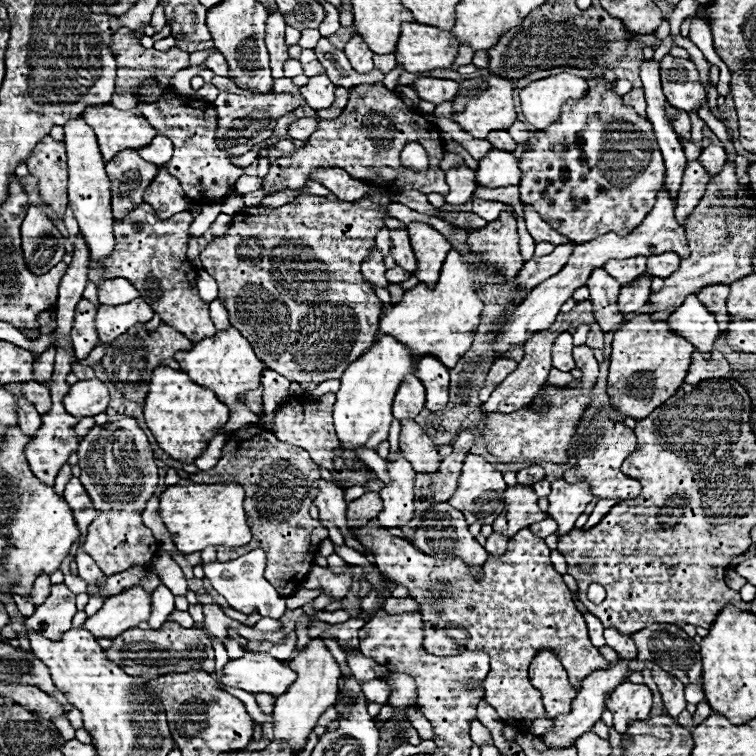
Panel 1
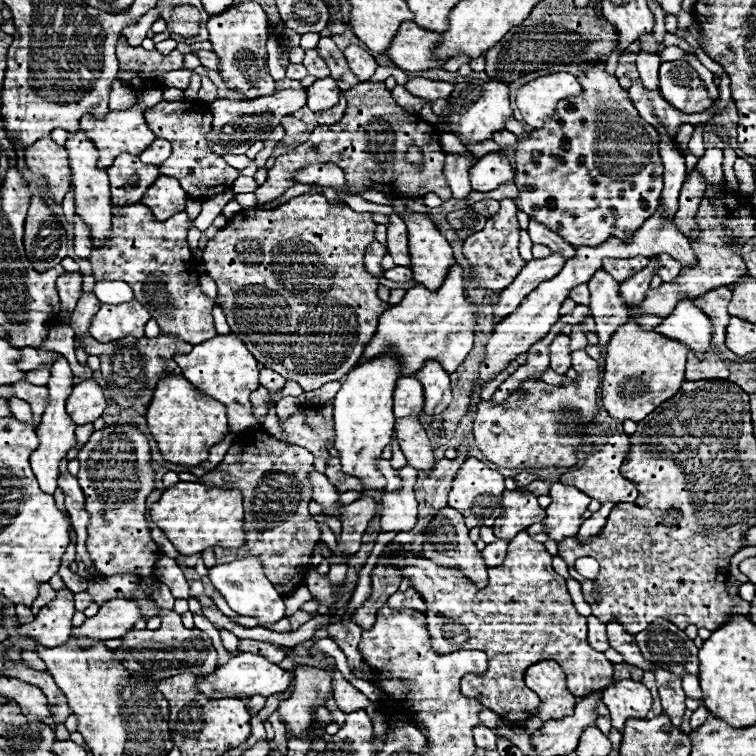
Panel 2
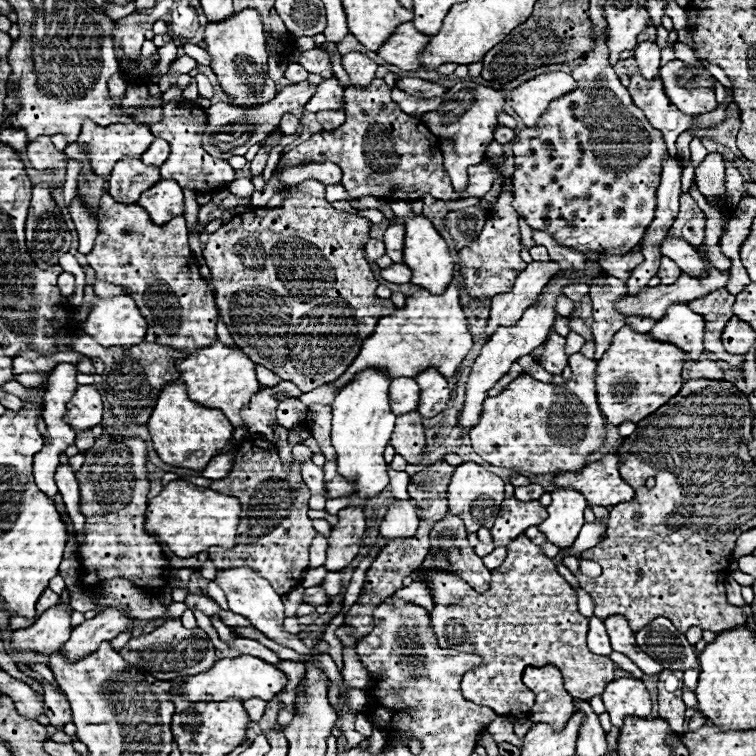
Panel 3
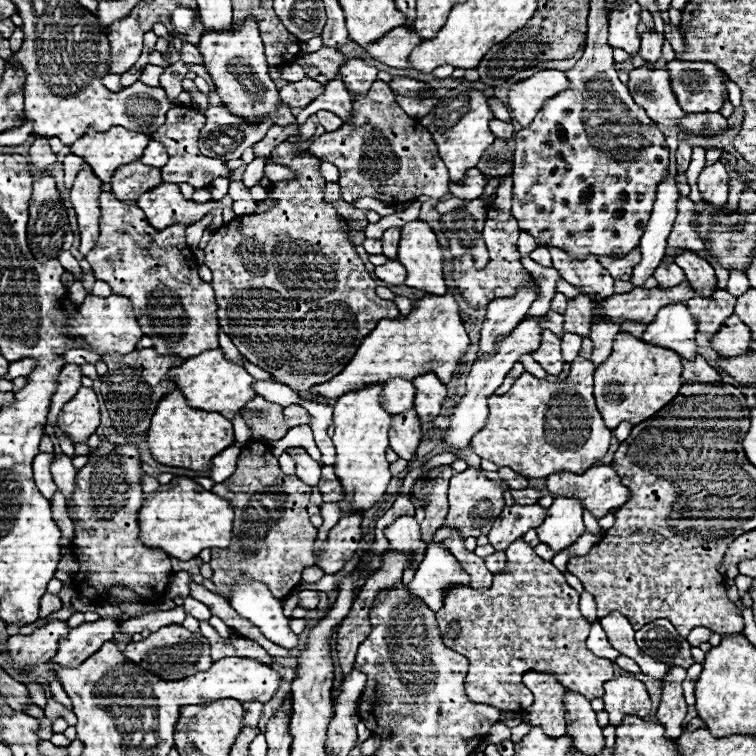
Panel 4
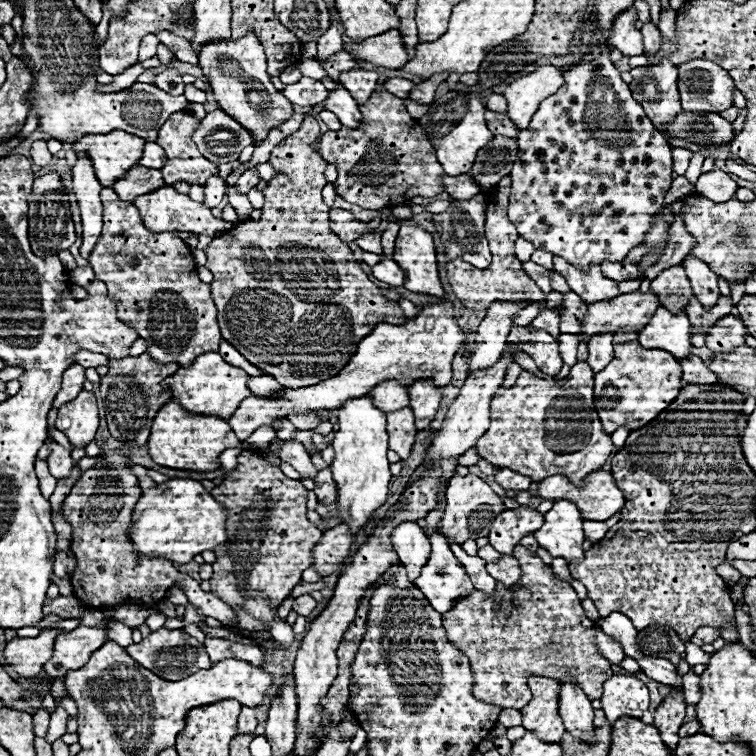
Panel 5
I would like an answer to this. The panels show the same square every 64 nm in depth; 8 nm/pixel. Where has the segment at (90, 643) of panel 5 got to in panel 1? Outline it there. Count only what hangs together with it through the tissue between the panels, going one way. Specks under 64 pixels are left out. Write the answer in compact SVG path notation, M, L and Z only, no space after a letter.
M132 586L116 596L110 596L96 612L90 616L82 628L88 628L96 638L116 638L120 632L146 622L152 612L152 594L142 586Z

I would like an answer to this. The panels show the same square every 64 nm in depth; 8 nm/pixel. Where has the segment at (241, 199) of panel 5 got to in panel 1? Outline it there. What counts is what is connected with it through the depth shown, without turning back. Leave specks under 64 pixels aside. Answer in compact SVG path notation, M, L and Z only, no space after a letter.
M242 176L236 182L236 192L238 194L248 194L248 192L254 192L258 188L262 188L262 178L258 178L258 176Z

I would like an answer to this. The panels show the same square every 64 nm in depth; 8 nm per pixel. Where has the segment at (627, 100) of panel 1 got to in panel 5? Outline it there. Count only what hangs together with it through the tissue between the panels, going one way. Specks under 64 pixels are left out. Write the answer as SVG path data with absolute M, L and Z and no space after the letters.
M662 60L662 64L658 64L658 66L632 68L630 74L632 74L632 82L630 82L632 98L644 108L646 116L656 124L656 128L660 132L664 132L666 124L672 122L682 112L680 96L678 96L678 88L676 88L676 64L672 64L670 60Z

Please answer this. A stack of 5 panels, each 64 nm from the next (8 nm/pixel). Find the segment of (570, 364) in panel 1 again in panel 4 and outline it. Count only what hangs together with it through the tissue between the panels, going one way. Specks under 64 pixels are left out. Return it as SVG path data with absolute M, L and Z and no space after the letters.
M544 330L542 336L542 344L536 352L532 352L532 358L552 376L558 376L562 372L562 366L566 364L562 358L562 350L560 350L562 338L558 338L554 332Z

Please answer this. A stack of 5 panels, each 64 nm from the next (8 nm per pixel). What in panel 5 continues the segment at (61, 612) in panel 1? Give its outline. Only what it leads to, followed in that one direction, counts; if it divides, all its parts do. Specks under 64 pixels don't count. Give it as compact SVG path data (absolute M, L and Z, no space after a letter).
M52 628L52 630L42 630L36 638L14 638L14 640L10 640L10 642L6 644L6 650L4 650L6 662L8 662L20 676L24 676L24 678L36 676L36 674L42 670L42 666L52 658L52 646L54 646L54 640L56 640L56 636L58 636L60 632L64 632L64 630Z

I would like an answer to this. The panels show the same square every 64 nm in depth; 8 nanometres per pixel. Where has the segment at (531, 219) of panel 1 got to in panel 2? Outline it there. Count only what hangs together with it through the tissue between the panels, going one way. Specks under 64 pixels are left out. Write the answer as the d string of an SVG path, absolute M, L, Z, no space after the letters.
M530 220L528 232L530 232L530 238L532 238L534 244L546 244L546 246L552 248L552 252L564 252L566 260L574 256L574 246L568 244L566 240L562 240L556 232L552 232L550 228L546 228L544 224L540 224L536 220Z

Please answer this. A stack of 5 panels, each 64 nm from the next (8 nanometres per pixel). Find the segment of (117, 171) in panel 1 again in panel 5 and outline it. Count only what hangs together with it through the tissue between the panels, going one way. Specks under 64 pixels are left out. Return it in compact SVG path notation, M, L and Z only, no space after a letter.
M132 166L130 170L124 172L122 178L118 178L112 188L114 192L120 196L120 200L124 202L134 202L136 196L142 196L142 194L148 194L148 192L154 192L158 190L160 186L164 186L164 180L162 180L162 174L160 170L154 170L154 168L146 168L146 166Z

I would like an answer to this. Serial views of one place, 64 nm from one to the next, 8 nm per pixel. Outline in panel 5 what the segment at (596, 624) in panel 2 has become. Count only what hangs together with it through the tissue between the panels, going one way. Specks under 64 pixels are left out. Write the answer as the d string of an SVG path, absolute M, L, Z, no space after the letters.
M596 626L596 636L594 636L594 640L596 640L596 648L598 648L598 652L608 660L608 662L612 662L612 664L620 664L622 660L624 660L624 652L622 652L622 648L618 646L618 642L614 642L610 636L606 636L598 626Z

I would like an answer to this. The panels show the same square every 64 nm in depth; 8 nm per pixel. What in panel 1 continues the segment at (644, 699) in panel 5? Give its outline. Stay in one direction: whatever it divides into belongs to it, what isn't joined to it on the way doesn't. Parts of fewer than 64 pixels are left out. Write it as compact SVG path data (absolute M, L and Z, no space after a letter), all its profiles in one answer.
M624 682L616 688L616 692L612 692L606 708L614 714L614 730L624 734L628 730L628 722L648 718L652 708L652 692L646 684Z

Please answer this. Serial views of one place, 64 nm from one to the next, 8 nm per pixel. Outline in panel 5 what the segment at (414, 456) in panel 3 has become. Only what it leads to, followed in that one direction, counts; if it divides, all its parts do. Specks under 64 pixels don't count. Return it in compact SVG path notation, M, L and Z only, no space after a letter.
M402 408L398 412L388 414L388 434L390 434L390 450L394 450L402 460L406 460L412 452L412 444L416 440L414 412L410 408Z

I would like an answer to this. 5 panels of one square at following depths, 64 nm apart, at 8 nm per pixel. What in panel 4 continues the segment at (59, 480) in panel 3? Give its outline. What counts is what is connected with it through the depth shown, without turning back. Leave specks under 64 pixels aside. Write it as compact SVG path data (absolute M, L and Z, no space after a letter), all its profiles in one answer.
M58 456L52 462L52 476L54 476L58 490L66 496L66 502L70 504L72 494L74 494L74 486L76 486L76 482L74 482L76 468L72 466L72 460L68 456Z

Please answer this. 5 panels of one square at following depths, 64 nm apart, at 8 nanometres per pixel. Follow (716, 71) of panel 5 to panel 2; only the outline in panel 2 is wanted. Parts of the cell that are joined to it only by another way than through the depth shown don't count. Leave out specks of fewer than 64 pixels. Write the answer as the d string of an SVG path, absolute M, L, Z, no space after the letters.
M684 60L662 62L660 92L674 108L686 114L704 112L714 104L698 72Z

